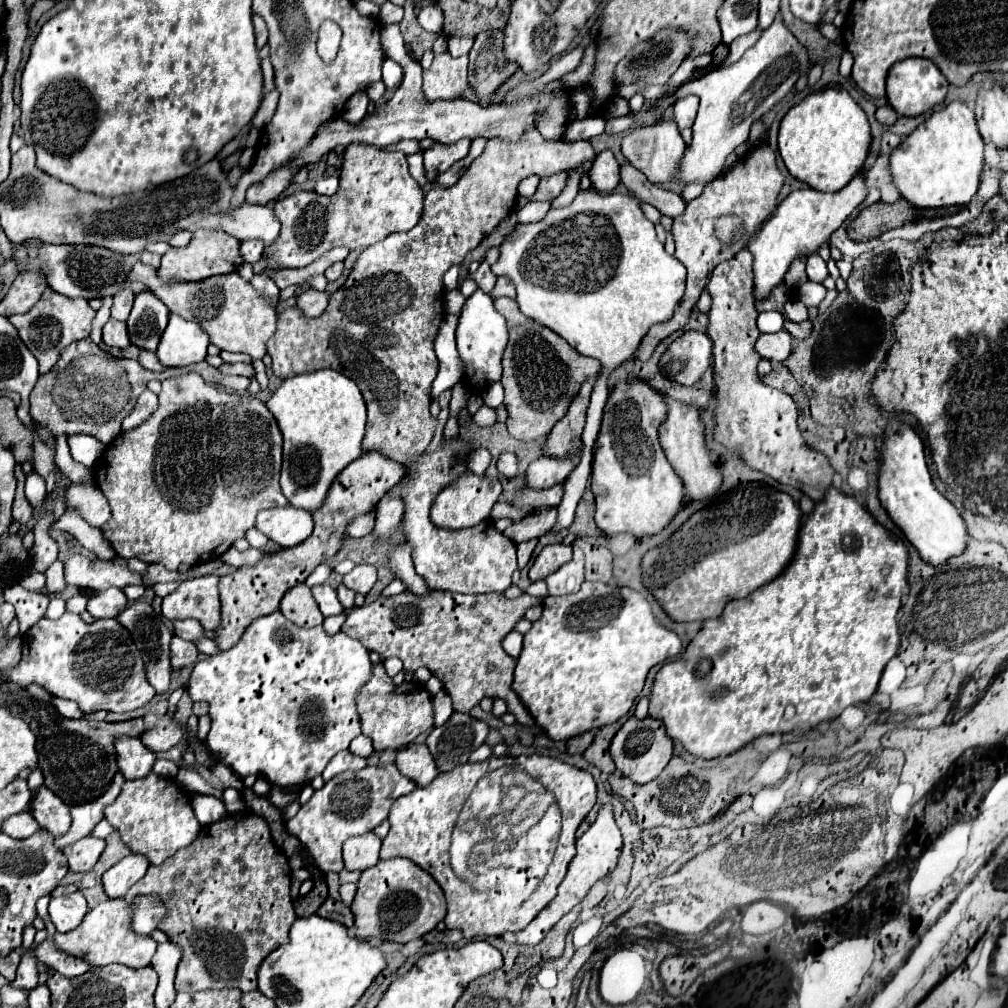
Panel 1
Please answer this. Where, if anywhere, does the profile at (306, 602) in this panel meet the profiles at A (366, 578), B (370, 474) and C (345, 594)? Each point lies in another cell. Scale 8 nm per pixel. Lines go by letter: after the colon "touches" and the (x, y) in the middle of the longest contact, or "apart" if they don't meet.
A: apart
B: touches (286, 592)
C: apart

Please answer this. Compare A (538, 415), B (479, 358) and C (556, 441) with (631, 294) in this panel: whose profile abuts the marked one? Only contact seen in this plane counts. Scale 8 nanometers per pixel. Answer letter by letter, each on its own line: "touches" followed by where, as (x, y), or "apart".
A: touches (559, 336)
B: touches (512, 282)
C: touches (586, 412)

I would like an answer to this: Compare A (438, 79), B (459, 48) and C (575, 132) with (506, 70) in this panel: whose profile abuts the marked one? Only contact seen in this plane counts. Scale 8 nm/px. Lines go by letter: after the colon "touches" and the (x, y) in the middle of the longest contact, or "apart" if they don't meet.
A: touches (467, 71)
B: touches (472, 46)
C: apart

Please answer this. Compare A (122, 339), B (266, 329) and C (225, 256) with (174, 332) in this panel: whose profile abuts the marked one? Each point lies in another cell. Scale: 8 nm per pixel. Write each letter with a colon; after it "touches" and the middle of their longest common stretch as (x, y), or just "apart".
A: apart
B: touches (195, 322)
C: apart

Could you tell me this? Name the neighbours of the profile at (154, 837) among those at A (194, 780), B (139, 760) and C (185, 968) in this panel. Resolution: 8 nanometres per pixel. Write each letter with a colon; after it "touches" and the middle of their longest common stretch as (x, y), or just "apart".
A: touches (181, 787)
B: touches (140, 778)
C: touches (178, 848)

